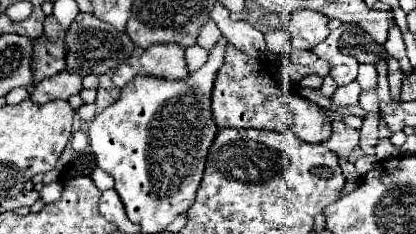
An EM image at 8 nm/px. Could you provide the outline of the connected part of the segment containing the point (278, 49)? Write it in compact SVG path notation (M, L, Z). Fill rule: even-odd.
M285 30L269 31L264 35L264 39L267 50L273 54L289 56L291 53L291 39Z

